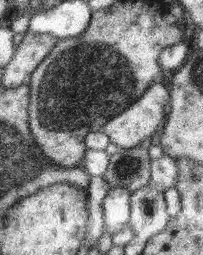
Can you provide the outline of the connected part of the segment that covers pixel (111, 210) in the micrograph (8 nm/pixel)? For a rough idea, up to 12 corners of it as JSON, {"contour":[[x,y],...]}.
{"contour":[[127,187],[108,191],[102,202],[104,232],[128,224],[131,195]]}

